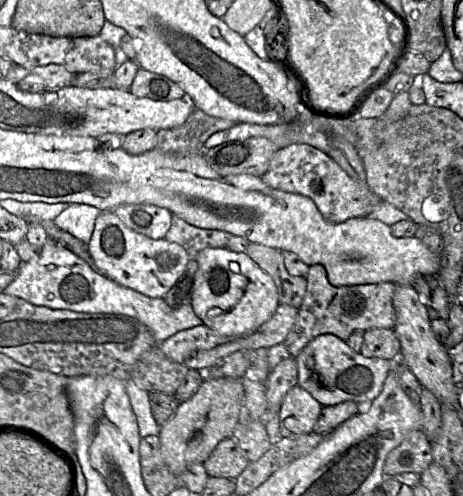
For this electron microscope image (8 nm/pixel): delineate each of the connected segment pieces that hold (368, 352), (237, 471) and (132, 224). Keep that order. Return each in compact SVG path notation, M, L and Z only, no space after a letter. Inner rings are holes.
M370 329L363 333L363 337L360 353L364 357L396 361L400 356L400 341L393 329Z
M229 437L216 446L204 466L210 477L236 480L249 463L238 442Z
M124 204L111 210L131 230L154 240L164 239L172 213L150 204Z

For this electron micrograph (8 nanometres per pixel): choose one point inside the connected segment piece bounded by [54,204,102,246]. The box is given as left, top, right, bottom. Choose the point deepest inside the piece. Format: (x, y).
(79, 220)

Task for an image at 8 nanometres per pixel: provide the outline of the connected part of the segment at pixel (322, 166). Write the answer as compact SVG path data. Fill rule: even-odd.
M292 144L278 149L261 179L272 188L310 198L323 218L335 224L350 218L370 217L381 201L367 184L353 180L330 156L309 144ZM314 181L320 181L320 192L313 190Z

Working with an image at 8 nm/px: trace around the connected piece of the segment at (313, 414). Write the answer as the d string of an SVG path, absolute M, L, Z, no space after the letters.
M295 386L286 394L280 411L280 432L283 438L313 433L322 405L310 393Z

